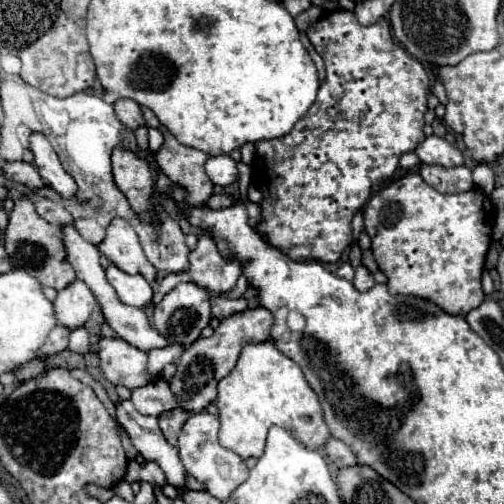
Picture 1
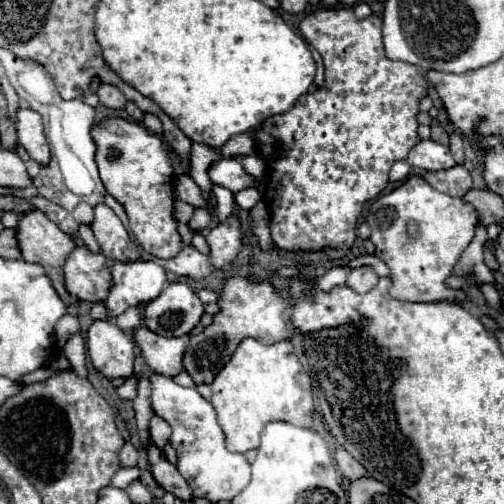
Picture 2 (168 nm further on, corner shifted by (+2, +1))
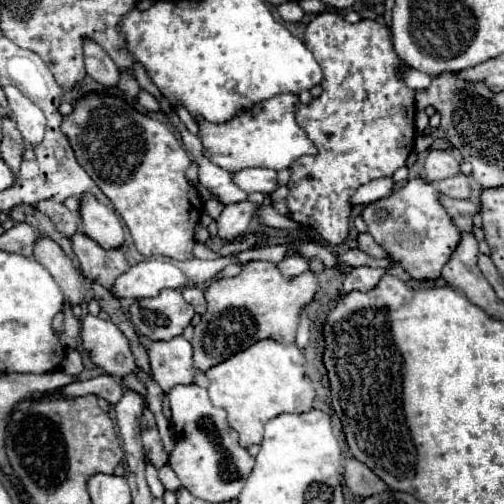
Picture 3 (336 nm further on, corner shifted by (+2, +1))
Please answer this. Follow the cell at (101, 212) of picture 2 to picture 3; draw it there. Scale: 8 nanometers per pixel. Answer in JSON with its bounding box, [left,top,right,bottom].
[80,193,124,247]

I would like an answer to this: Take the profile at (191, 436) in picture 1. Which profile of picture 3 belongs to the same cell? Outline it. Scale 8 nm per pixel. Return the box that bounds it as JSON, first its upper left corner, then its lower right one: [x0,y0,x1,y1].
[168,383,254,503]

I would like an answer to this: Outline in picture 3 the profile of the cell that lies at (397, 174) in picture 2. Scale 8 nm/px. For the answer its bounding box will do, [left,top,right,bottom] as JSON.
[352,177,394,205]

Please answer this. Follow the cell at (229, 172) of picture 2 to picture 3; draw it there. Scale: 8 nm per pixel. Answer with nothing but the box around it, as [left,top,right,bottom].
[232,167,278,195]

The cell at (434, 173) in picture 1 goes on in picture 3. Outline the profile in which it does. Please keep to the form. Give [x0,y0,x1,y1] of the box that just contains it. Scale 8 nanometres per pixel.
[436,173,470,199]

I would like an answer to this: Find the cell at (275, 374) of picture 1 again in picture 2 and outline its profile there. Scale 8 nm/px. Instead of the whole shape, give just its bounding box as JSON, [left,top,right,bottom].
[212,339,314,453]

